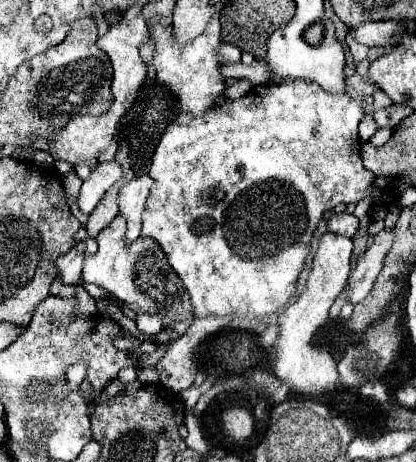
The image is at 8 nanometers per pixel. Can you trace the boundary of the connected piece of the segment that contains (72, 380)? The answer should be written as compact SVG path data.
M75 363L67 369L67 381L69 381L69 391L77 389L81 381L85 379L85 363Z

